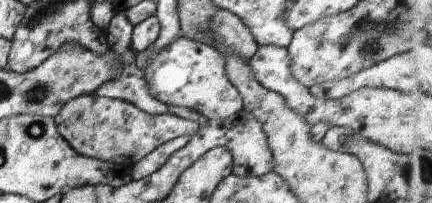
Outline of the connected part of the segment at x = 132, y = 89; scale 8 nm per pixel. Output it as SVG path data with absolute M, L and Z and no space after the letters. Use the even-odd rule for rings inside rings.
M135 54L125 57L122 71L114 81L102 84L97 89L97 95L121 99L149 114L168 114L169 105L148 93L143 71L136 65Z

